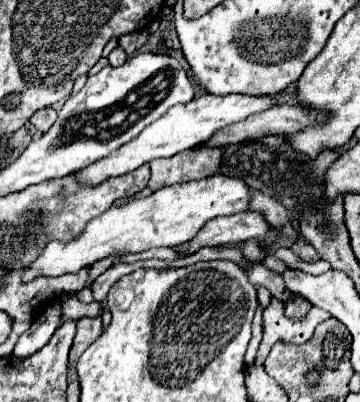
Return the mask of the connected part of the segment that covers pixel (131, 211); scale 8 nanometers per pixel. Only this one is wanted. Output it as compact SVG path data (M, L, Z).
M211 175L199 181L163 187L145 199L133 199L121 207L111 207L103 215L91 219L83 233L67 243L49 241L43 253L29 265L23 265L21 281L29 283L35 277L59 277L77 273L111 255L141 253L153 247L177 247L191 241L199 229L221 215L235 215L249 207L249 187L235 177Z

